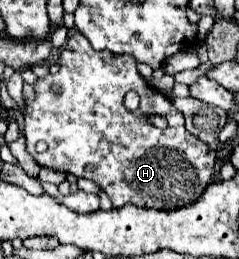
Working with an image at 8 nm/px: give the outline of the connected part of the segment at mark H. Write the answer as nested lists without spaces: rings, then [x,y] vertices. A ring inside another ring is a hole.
[[[74,32],[74,36],[70,36],[62,48],[62,64],[58,72],[40,78],[34,86],[36,98],[26,102],[26,150],[40,166],[96,182],[110,196],[114,208],[120,208],[128,202],[134,206],[156,210],[184,208],[188,204],[194,204],[212,182],[216,170],[216,154],[184,128],[184,114],[178,112],[162,92],[150,88],[136,66],[138,62],[132,60],[132,56],[96,52],[80,32]],[[52,86],[58,86],[60,92],[54,94]],[[128,90],[136,90],[140,94],[140,106],[136,112],[126,110],[122,102],[122,92]],[[146,114],[164,116],[168,120],[168,128],[158,130],[150,126],[148,122],[144,122]],[[38,142],[46,144],[44,152],[38,152]]]

